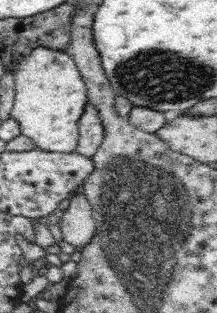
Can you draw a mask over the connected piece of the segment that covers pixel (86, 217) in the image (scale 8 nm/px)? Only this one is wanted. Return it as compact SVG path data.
M80 192L70 197L70 206L63 213L60 229L64 239L80 250L84 245L92 241L95 231L95 222L92 208L86 196Z

